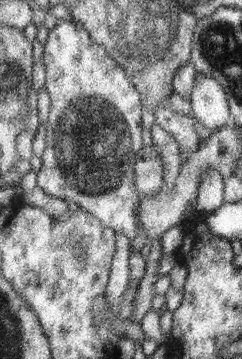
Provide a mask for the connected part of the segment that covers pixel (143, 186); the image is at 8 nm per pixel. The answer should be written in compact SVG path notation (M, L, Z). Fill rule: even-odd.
M155 145L144 146L135 161L138 190L143 196L160 195L165 189L164 162Z

